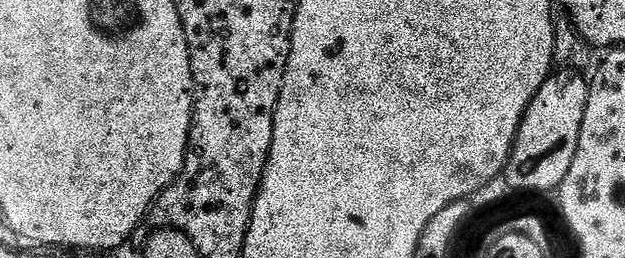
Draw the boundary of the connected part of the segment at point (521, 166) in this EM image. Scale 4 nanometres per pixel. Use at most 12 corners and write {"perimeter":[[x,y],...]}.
{"perimeter":[[561,67],[531,99],[508,183],[546,191],[571,171],[589,81]]}

